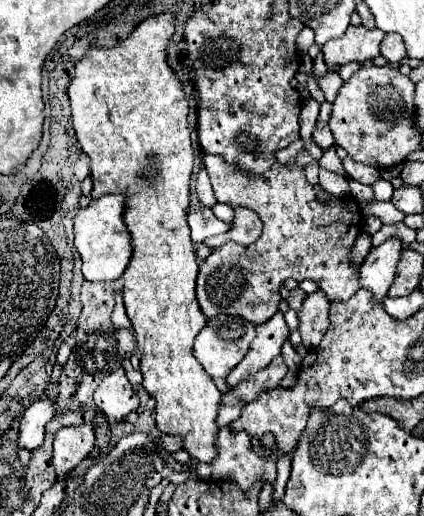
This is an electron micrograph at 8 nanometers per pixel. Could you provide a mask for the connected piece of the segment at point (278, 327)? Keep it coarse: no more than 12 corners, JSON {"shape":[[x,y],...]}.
{"shape":[[282,312],[256,326],[244,360],[228,386],[250,378],[276,358],[290,338]]}

